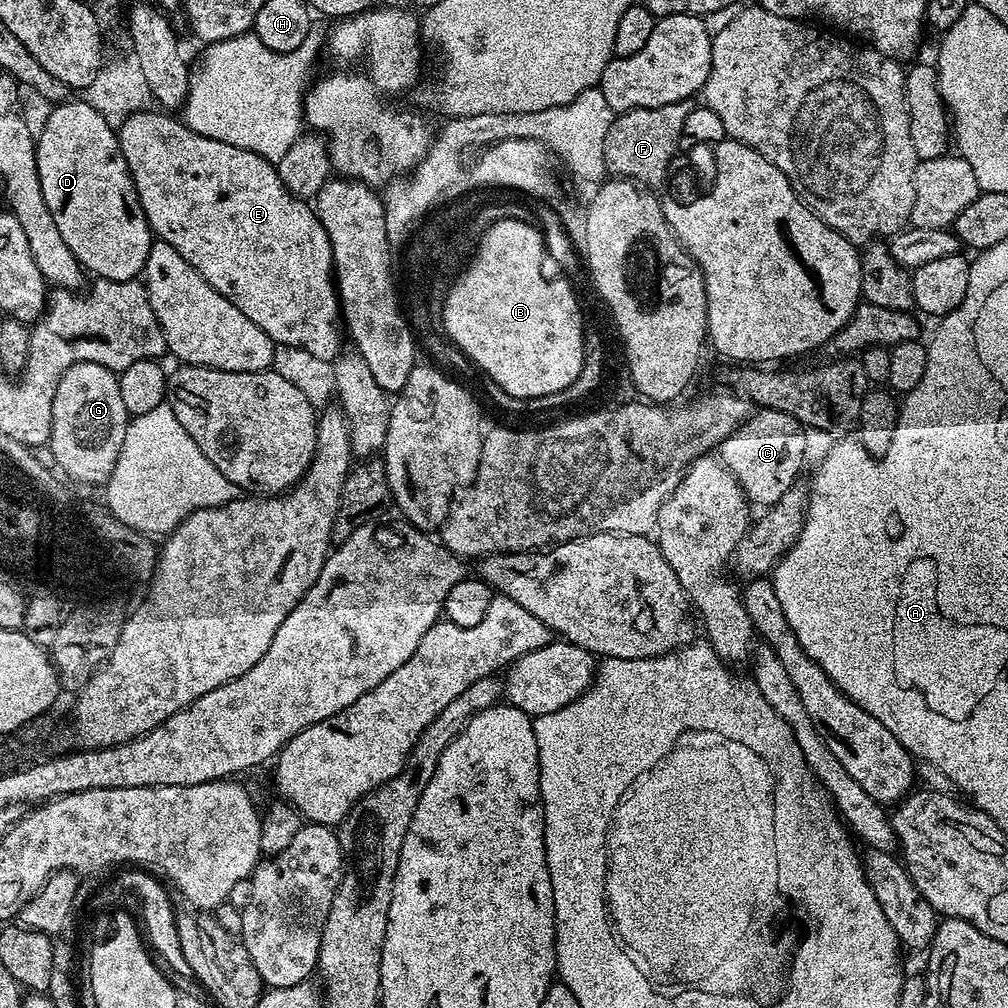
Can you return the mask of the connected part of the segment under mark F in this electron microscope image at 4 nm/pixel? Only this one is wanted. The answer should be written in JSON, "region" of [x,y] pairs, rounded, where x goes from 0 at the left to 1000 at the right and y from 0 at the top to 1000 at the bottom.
{"region":[[[687,99],[665,101],[665,105],[627,107],[616,111],[601,130],[597,153],[602,170],[608,176],[629,179],[636,185],[651,188],[662,180],[668,166],[667,154],[671,151],[671,138],[676,138],[681,113],[688,106]]]}

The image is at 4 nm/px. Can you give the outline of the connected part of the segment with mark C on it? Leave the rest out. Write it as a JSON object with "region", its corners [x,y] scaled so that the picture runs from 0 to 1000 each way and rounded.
{"region":[[[766,405],[751,410],[730,428],[722,430],[714,438],[712,448],[743,497],[747,501],[765,502],[776,494],[776,490],[780,490],[780,486],[784,486],[786,480],[795,475],[794,463],[798,460],[802,437],[798,434],[799,422],[792,420],[784,411],[770,409]]]}

